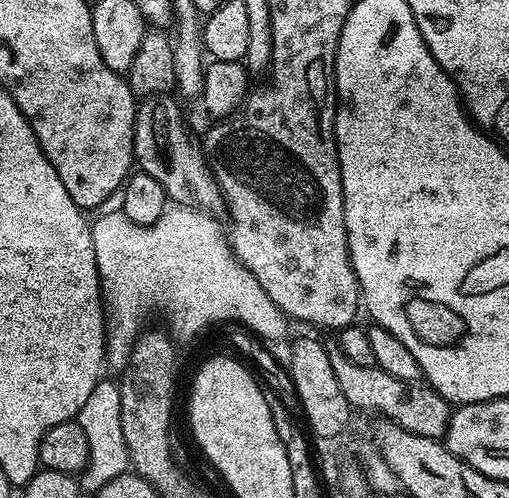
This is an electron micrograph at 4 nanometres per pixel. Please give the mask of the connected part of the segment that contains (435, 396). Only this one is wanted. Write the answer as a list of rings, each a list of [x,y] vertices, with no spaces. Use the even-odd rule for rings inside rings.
[[[335,339],[323,341],[326,358],[330,358],[330,366],[334,366],[334,378],[338,378],[338,386],[342,386],[342,394],[346,394],[353,409],[381,408],[383,415],[392,423],[410,430],[410,434],[418,434],[422,438],[440,440],[447,437],[448,423],[454,411],[453,405],[442,398],[436,389],[424,382],[413,382],[394,378],[394,374],[386,374],[381,368],[370,366],[354,366],[344,357],[339,343]]]

